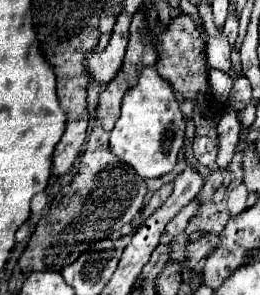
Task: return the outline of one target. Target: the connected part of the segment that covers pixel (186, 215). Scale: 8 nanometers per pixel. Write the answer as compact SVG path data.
M192 201L192 203L186 205L186 207L176 215L176 217L172 217L172 219L168 221L168 225L166 225L166 235L170 235L170 237L180 235L180 233L184 231L186 223L190 221L190 217L196 213L196 209L198 209L198 203Z

